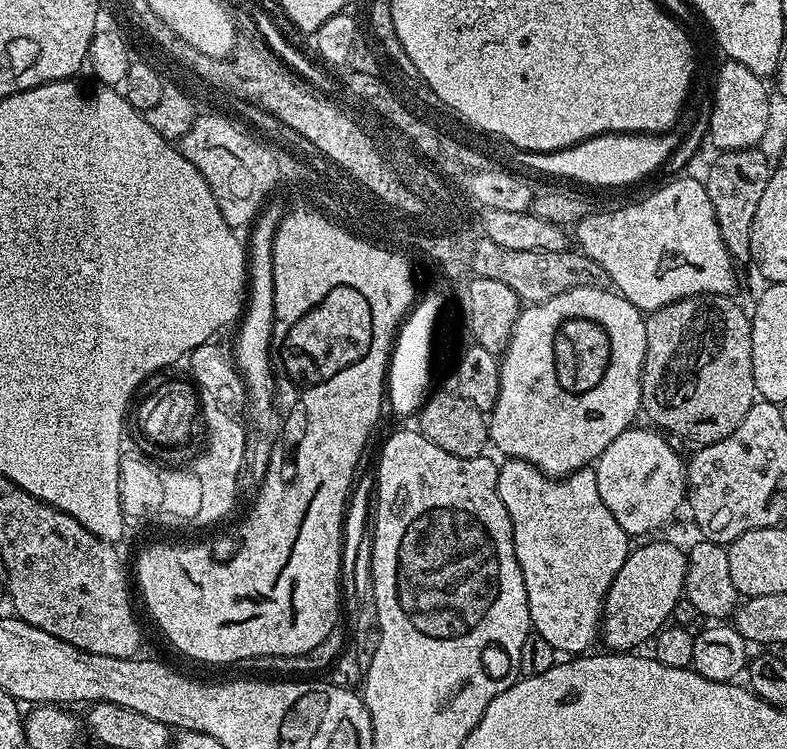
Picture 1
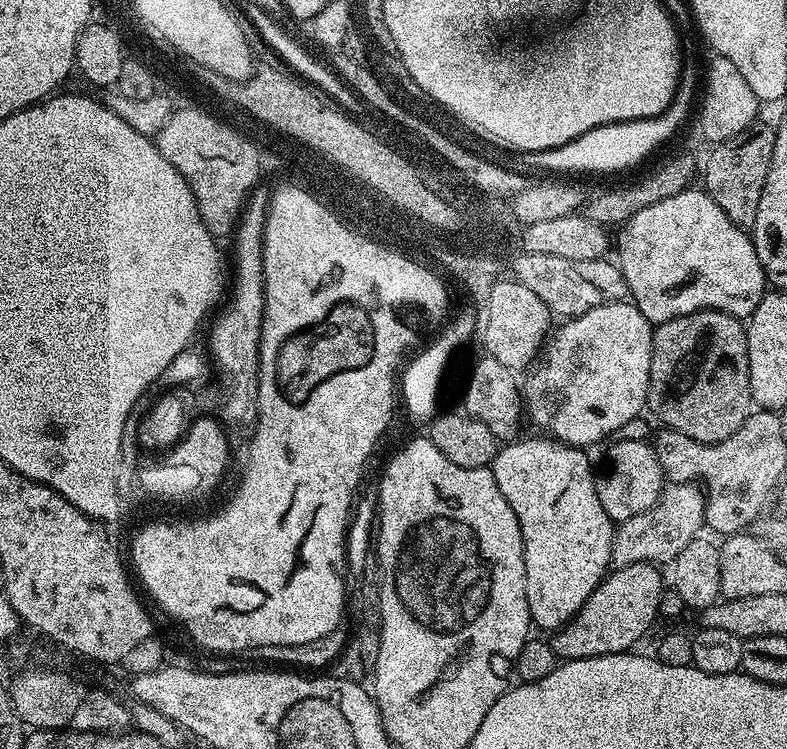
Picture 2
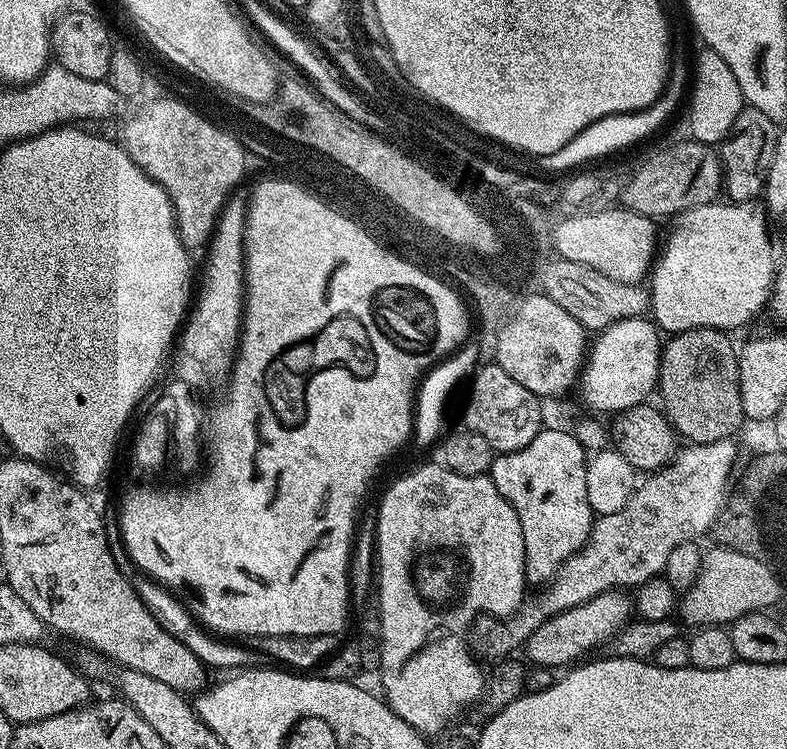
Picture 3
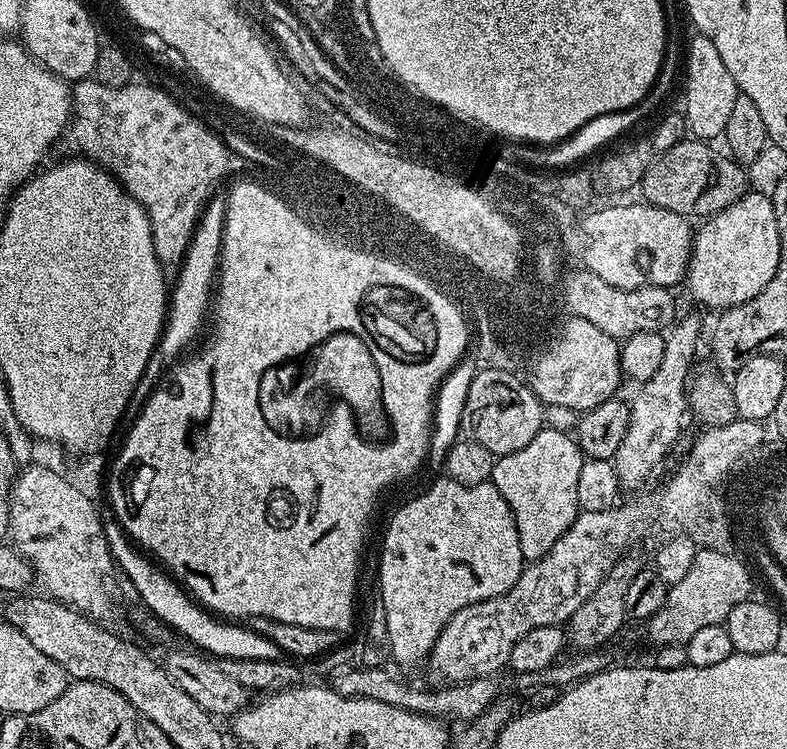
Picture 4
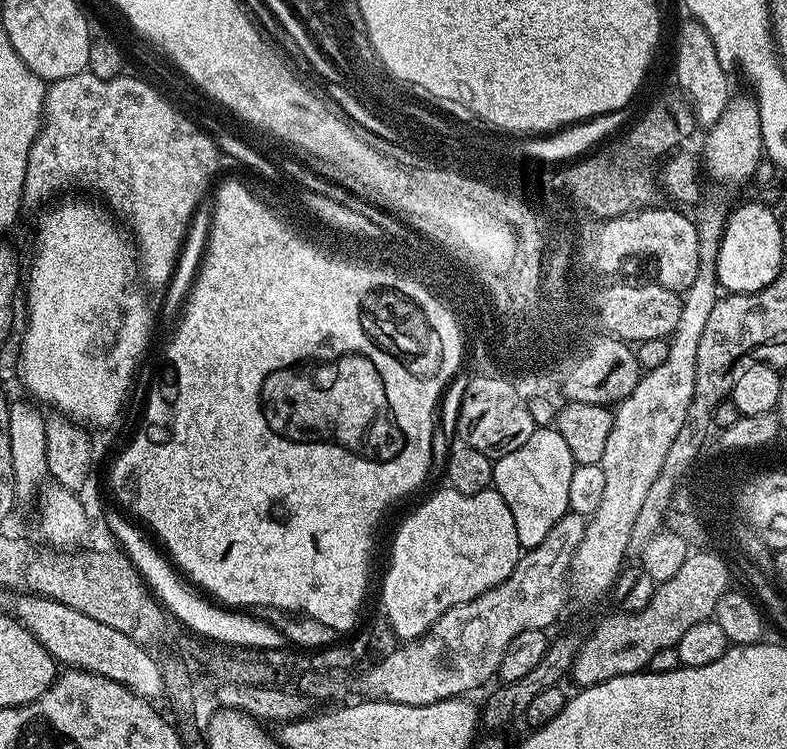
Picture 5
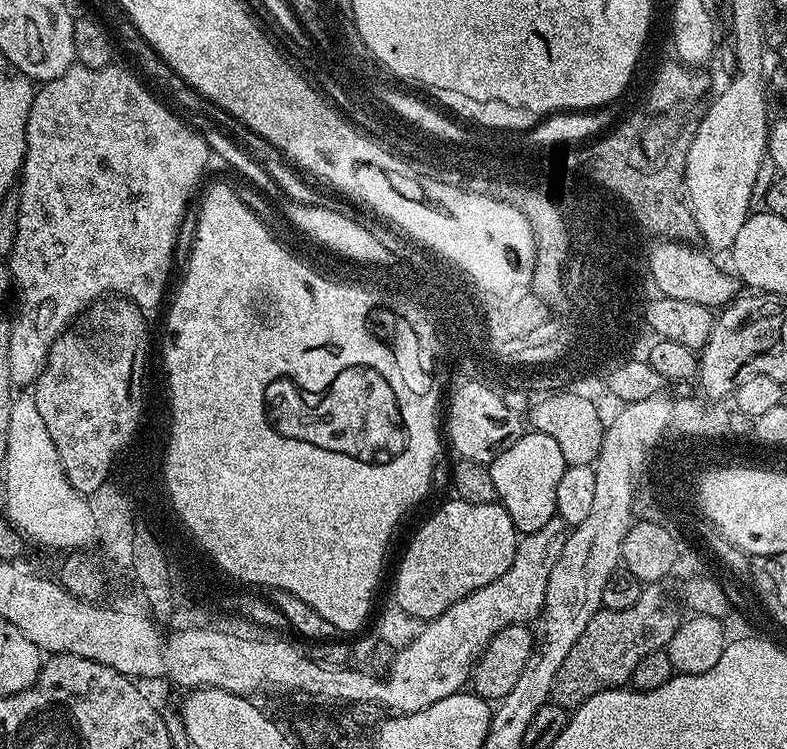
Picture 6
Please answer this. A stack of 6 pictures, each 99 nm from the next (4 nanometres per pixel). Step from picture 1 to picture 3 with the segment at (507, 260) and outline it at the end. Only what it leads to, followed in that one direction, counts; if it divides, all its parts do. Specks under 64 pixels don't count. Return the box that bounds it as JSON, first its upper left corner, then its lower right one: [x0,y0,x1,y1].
[538,258,650,330]

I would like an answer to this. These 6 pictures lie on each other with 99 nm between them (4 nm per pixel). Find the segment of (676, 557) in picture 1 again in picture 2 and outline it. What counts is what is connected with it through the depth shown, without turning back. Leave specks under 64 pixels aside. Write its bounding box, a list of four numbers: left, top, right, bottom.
[550,564,666,661]

